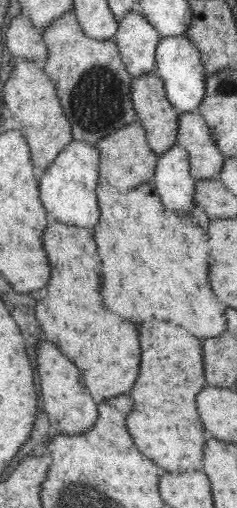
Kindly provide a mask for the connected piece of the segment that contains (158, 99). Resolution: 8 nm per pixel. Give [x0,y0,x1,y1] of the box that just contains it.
[131,72,181,155]

